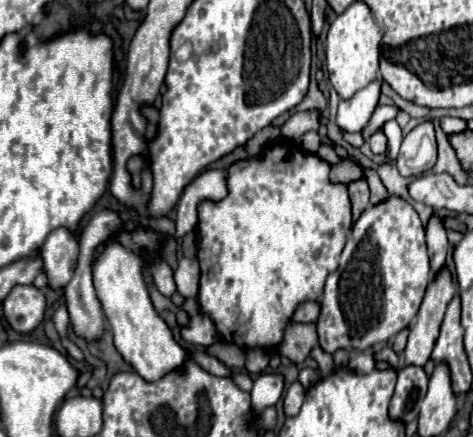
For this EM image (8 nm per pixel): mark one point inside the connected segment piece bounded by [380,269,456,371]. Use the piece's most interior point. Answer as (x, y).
(424, 330)

